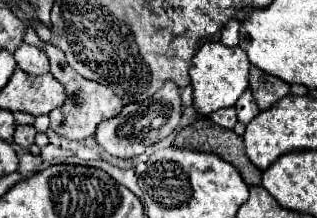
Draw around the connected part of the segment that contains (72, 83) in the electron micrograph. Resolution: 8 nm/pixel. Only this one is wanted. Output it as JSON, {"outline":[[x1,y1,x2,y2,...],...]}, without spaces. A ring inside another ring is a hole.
{"outline":[[28,30,24,36,26,36,24,40,28,44,38,44,38,46,44,48,44,52,50,58,50,72,52,72,52,76,66,86,66,92,68,92,66,102,60,108,56,108,56,110,50,112,50,128,58,136,68,138,68,140,84,140,84,138,88,138,88,136,94,134,96,126,102,120,108,120,108,118,114,118,114,116,120,114,120,110,124,108,124,102,108,86,98,84,98,82,92,82,92,80,86,80,86,78,80,78,80,74,66,62,64,52,60,48,52,46,52,44,40,42,40,38,38,38,38,34,34,30]]}

